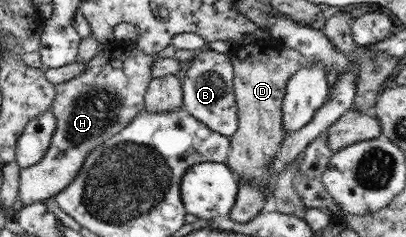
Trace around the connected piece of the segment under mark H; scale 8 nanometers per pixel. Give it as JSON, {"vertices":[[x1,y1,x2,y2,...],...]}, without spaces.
{"vertices":[[112,39,101,43,100,51,90,61,86,62,84,73,78,77,55,86,55,99,51,104,57,127,52,137,49,149,41,161,26,168,20,168,19,199,22,205,28,206,36,202,45,202,71,186,78,178,86,157,101,146,102,143,119,133,132,122,136,115,145,107,145,95,152,81,152,64,157,55,144,55,135,41,118,41]]}

